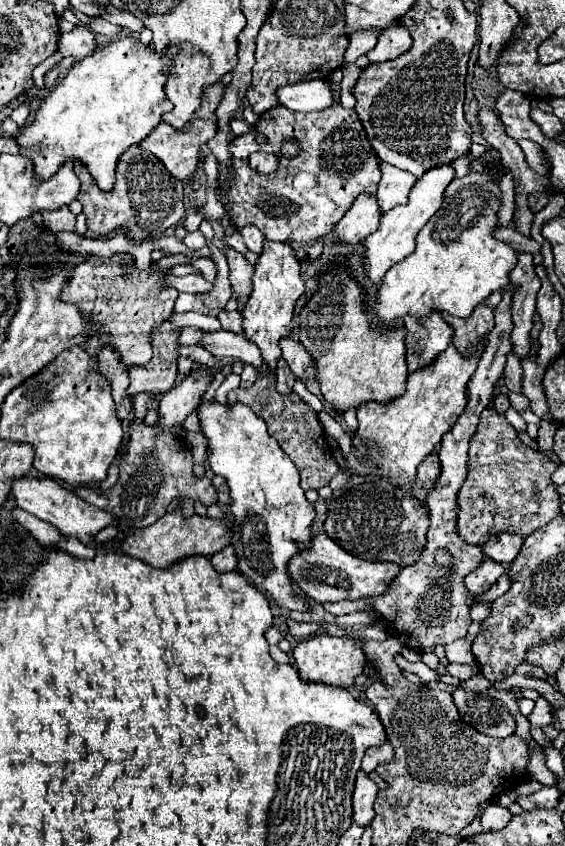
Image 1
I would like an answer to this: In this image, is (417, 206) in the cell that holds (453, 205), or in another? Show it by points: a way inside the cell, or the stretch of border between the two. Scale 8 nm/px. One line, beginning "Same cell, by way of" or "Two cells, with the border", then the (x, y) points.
Two cells, with the border (404, 259), (414, 252), (418, 232), (422, 230), (428, 223), (428, 220), (442, 207), (444, 192), (448, 184), (455, 177)

